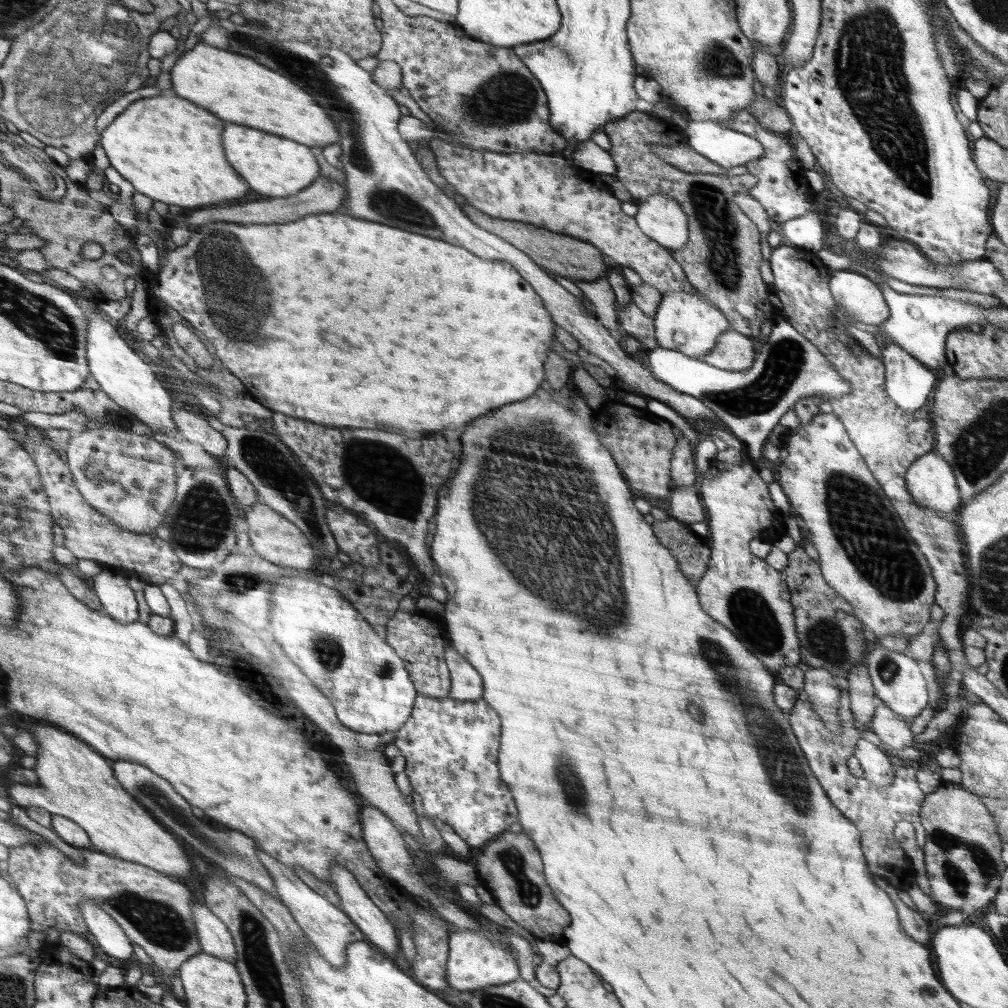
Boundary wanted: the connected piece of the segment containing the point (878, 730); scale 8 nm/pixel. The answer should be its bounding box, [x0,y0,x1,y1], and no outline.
[867,704,914,750]

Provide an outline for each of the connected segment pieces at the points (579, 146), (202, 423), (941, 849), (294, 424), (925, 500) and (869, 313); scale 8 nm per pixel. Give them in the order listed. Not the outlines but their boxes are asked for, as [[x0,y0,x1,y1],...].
[[568,140,617,175],[175,409,229,456],[922,786,1006,908],[274,413,452,580],[907,451,960,520],[830,268,891,325]]

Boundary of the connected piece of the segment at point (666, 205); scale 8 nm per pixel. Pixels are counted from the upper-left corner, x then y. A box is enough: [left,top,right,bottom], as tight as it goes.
[636,192,690,253]

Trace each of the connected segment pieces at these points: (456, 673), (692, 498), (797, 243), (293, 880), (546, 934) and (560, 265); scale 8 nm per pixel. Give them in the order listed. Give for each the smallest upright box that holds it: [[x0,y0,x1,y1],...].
[[446,647,483,701],[668,485,706,525],[780,211,827,253],[256,848,364,968],[474,832,571,942],[460,202,608,281]]

